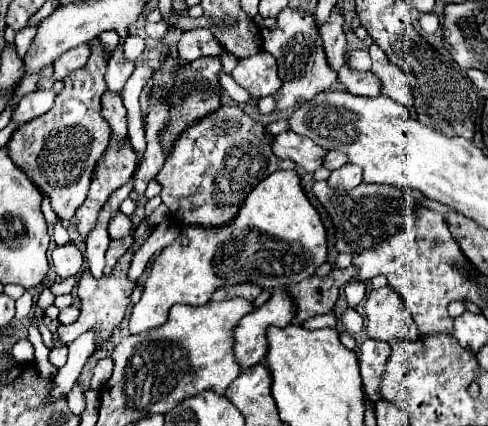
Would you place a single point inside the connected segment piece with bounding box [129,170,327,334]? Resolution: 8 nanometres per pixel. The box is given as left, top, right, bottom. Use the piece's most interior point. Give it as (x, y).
(276, 239)

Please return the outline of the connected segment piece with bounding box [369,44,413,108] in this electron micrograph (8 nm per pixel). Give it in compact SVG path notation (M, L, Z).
M371 44L369 48L371 60L373 60L373 74L379 76L381 84L383 84L383 94L393 98L395 102L403 104L405 108L413 106L413 98L407 86L407 76L387 60L387 56L383 54L383 50L377 44Z

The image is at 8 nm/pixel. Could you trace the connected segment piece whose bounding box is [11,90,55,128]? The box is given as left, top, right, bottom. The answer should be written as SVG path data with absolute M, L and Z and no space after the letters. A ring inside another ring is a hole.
M35 90L35 92L23 96L21 102L13 108L11 120L17 124L17 128L21 128L29 120L45 114L51 108L53 98L55 98L53 90Z

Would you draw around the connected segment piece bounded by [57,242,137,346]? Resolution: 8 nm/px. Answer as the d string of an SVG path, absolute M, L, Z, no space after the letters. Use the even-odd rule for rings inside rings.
M133 242L133 246L119 258L119 262L115 264L115 268L113 268L113 272L109 276L93 278L89 274L89 270L83 270L83 274L81 274L81 278L77 282L77 296L81 300L81 314L79 314L77 322L73 322L73 324L67 324L67 326L59 324L59 328L57 328L57 342L59 344L69 346L73 340L77 340L85 332L95 332L97 344L103 344L105 340L111 338L113 330L123 320L125 310L129 306L129 296L131 296L133 288L137 286L137 282L129 280L129 276L127 276L127 270L131 266L131 258L133 258L135 250L137 250L137 244Z

